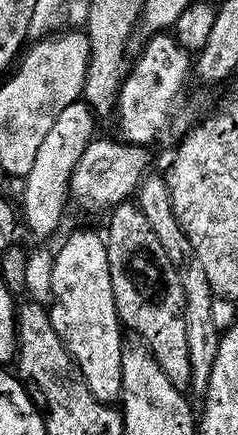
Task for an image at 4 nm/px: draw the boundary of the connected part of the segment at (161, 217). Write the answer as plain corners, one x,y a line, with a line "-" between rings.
146,175
135,192
135,203
138,208
143,210
143,218
147,218
147,222
151,222
151,230
155,230
155,236
159,238
159,242
163,242
163,250
167,250
169,261
177,269
177,277
183,286
183,294
185,295
187,350
191,358
191,388
192,391
197,391
197,394
204,393
207,382
211,378
211,366
215,366
215,354
219,350
219,342
221,341
221,332
215,326
215,318
213,317
213,301
215,299
213,287
207,282
207,274
203,274
203,266
199,264
199,258
195,258
195,250
191,246
183,226
179,226
179,222
175,218
175,210
171,206
171,194
164,175

